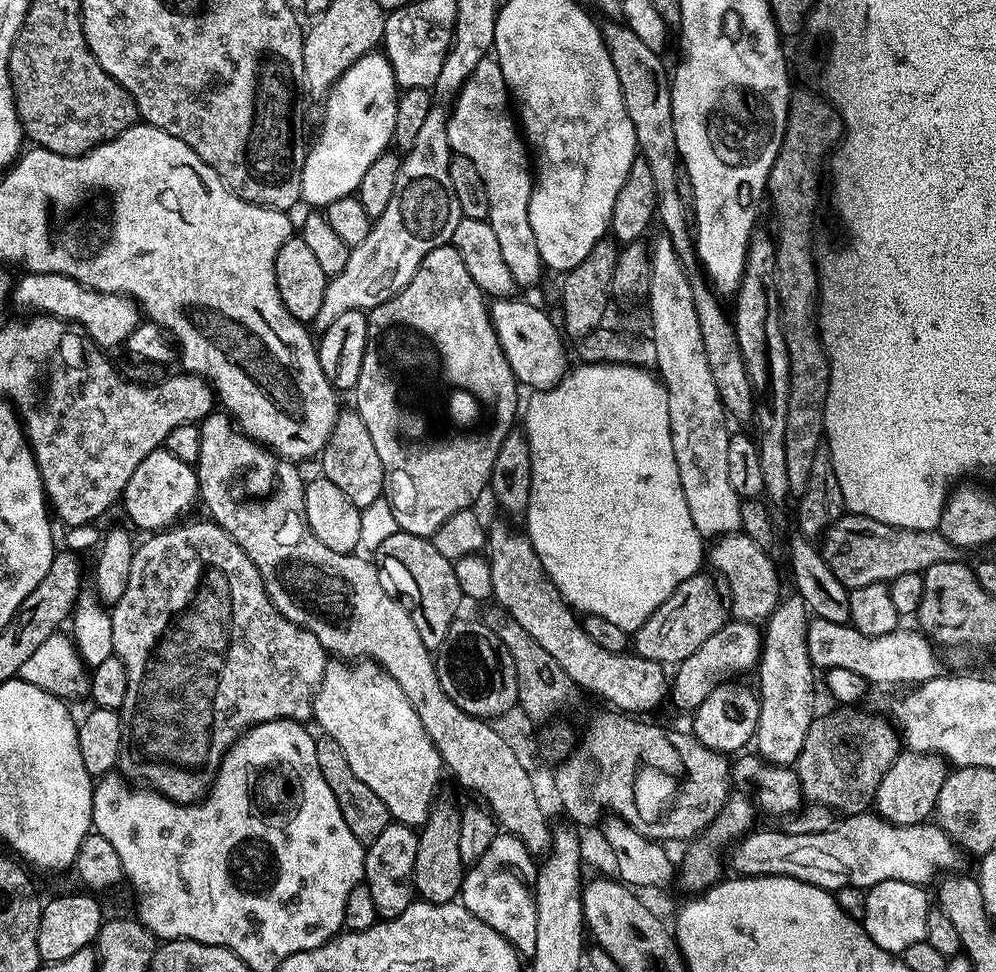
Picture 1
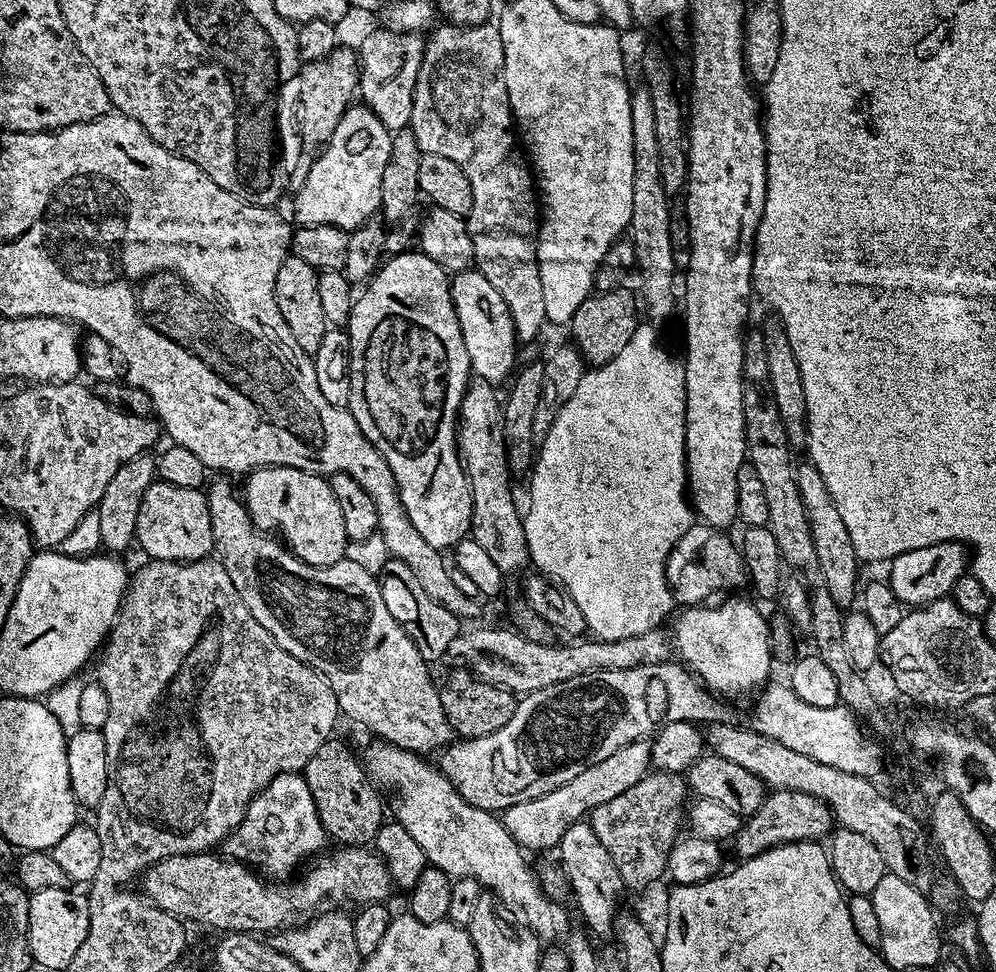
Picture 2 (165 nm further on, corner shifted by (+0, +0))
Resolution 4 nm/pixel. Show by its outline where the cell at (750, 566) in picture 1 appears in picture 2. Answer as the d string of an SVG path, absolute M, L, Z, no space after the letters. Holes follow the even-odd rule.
M693 522L690 530L682 534L671 555L664 573L672 590L673 601L680 606L700 606L715 592L728 592L731 588L745 587L746 565L741 549L728 537L727 531L713 528L711 524Z

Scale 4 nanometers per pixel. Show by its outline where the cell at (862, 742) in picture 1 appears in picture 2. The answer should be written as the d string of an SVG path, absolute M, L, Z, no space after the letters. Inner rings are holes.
M777 788L769 791L762 806L758 806L758 810L754 810L751 816L741 823L734 837L734 845L736 844L736 852L740 855L739 859L745 861L778 844L790 844L797 840L819 841L827 837L833 828L832 809L818 797L810 793L796 792L794 789Z

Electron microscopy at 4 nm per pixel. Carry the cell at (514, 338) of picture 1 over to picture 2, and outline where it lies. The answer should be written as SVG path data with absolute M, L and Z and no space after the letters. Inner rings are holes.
M478 270L457 272L451 277L450 283L452 305L456 310L456 320L461 323L462 337L469 354L471 371L479 379L488 380L492 385L500 386L504 379L505 381L509 379L510 373L517 367L518 341L510 310L502 294L498 294L498 290L494 290L494 286L490 286L490 282Z

